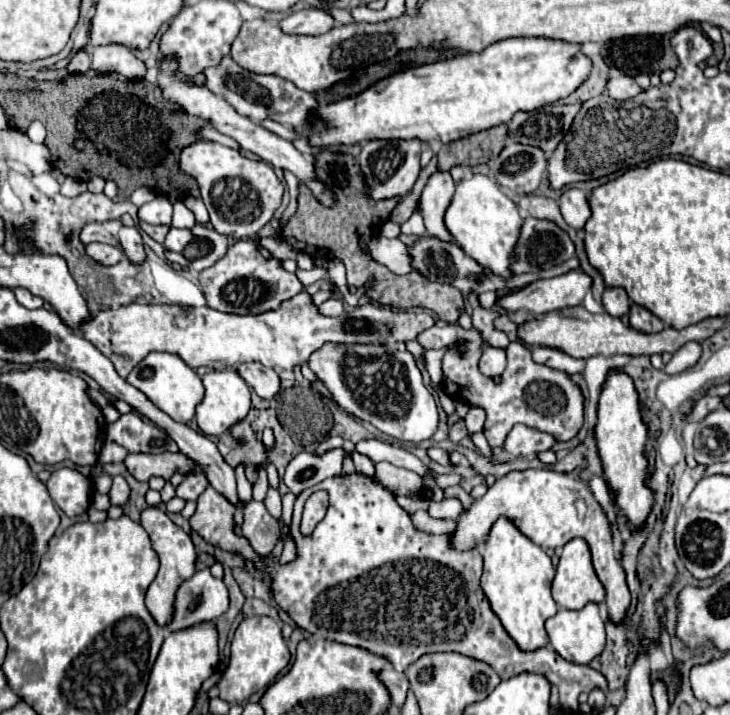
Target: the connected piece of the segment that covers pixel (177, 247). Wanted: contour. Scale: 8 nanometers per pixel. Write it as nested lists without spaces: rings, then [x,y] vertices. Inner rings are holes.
[[[173,228],[165,242],[163,242],[163,248],[165,250],[171,250],[171,252],[183,252],[183,248],[193,240],[193,232],[191,230],[179,230],[179,228]]]

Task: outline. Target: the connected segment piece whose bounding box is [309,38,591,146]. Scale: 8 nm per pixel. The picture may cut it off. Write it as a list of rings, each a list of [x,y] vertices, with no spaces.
[[[509,38],[479,54],[463,54],[393,74],[355,98],[319,108],[319,114],[327,118],[327,130],[309,136],[309,142],[331,146],[375,138],[419,138],[447,144],[505,124],[515,112],[539,110],[567,98],[587,80],[589,72],[591,60],[581,52],[581,44],[553,38]]]

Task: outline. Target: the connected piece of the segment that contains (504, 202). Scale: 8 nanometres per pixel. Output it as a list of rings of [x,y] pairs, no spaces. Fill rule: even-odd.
[[[473,174],[469,180],[461,180],[457,184],[451,206],[445,214],[445,226],[463,248],[463,252],[489,268],[495,276],[511,278],[511,264],[517,260],[515,246],[519,240],[523,218],[511,198],[507,198],[501,188],[483,174]]]

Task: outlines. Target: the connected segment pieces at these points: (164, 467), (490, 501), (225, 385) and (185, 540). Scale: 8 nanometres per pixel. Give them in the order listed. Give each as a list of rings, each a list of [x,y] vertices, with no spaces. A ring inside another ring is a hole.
[[[183,452],[127,454],[125,466],[141,482],[147,482],[151,476],[161,476],[169,480],[175,472],[187,476],[191,470],[197,470],[197,462]]]
[[[553,470],[509,472],[505,478],[497,480],[483,498],[473,500],[473,504],[463,510],[463,514],[457,518],[457,528],[449,532],[449,546],[455,550],[473,550],[481,546],[487,540],[489,530],[495,524],[495,520],[501,516],[509,518],[529,540],[533,540],[537,546],[545,550],[547,548],[559,550],[571,538],[577,538],[577,536],[585,538],[593,554],[595,572],[607,590],[605,604],[607,604],[609,622],[613,624],[623,622],[627,608],[631,604],[631,592],[627,588],[621,560],[615,558],[611,524],[587,484],[583,484],[581,480],[575,480],[569,474],[559,474]],[[581,504],[585,504],[585,512],[579,508]]]
[[[233,366],[205,374],[203,384],[205,384],[205,396],[203,396],[201,404],[197,406],[197,424],[203,434],[207,434],[207,436],[223,434],[229,426],[233,426],[235,422],[239,422],[247,416],[249,406],[251,406],[249,386]]]
[[[147,508],[141,512],[141,518],[139,518],[139,524],[145,528],[145,532],[149,534],[151,538],[151,546],[153,550],[159,554],[159,560],[161,560],[161,568],[155,576],[155,580],[151,582],[149,590],[147,590],[147,596],[145,596],[145,604],[147,604],[147,610],[151,612],[151,616],[161,624],[165,626],[167,624],[167,618],[171,618],[171,602],[175,600],[175,590],[179,588],[179,582],[191,578],[191,574],[195,572],[195,546],[189,538],[189,534],[185,534],[163,510],[159,508]]]

